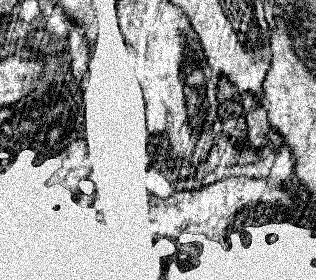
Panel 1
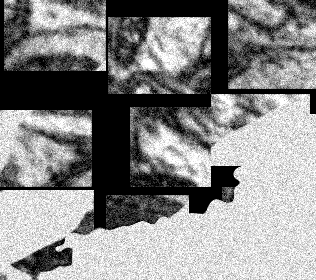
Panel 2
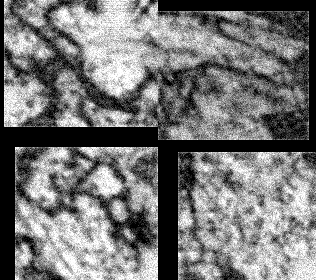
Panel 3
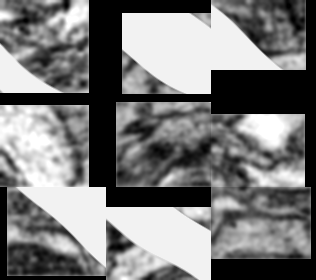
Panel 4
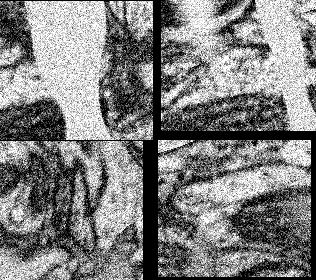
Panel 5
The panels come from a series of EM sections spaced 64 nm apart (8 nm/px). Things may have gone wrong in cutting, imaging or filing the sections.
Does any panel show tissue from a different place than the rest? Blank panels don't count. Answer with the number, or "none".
3

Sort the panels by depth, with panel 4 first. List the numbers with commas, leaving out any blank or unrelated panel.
4, 5, 2, 1

